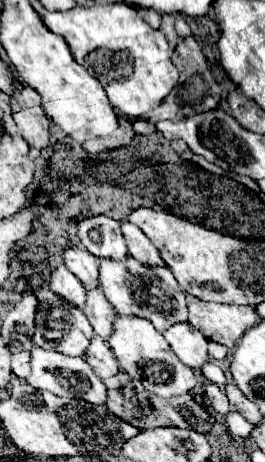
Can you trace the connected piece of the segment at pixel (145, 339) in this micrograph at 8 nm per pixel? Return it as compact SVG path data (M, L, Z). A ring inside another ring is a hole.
M118 315L114 323L114 335L108 343L114 351L114 357L118 359L120 369L126 371L134 381L140 381L144 389L160 397L182 395L192 391L192 387L196 385L194 371L190 367L184 367L184 363L180 363L180 359L172 355L172 349L168 347L168 343L164 343L164 337L146 319L124 319Z

